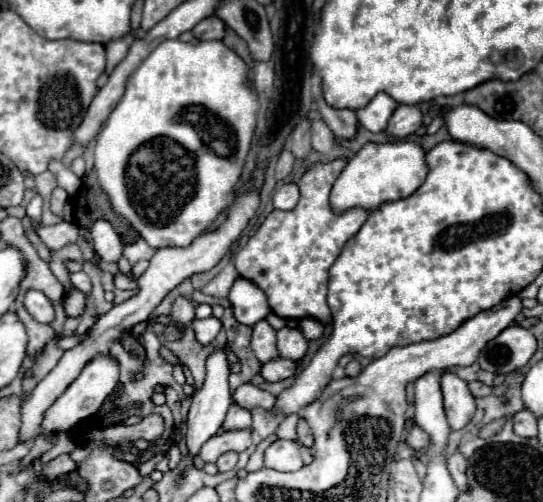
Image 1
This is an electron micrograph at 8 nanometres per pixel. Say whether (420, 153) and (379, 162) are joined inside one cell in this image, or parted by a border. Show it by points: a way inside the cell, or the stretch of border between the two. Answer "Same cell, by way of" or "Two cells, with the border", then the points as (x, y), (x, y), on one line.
Same cell, by way of (384, 155)

